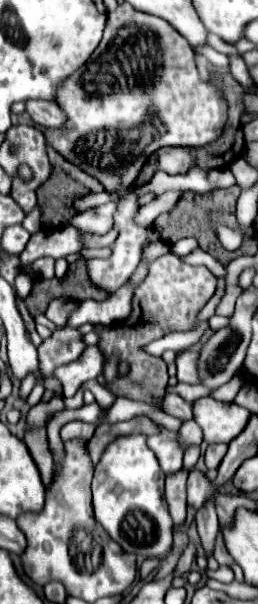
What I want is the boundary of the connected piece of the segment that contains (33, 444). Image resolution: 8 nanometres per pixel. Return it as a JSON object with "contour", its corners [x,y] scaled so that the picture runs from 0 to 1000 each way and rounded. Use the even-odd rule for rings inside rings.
{"contour":[[[209,647],[209,657],[186,667],[147,667],[132,671],[109,687],[101,687],[101,717],[93,717],[93,733],[163,786],[171,803],[194,806],[209,796],[209,760],[194,750],[194,733],[186,733],[186,697],[209,690],[209,684],[248,680],[248,654]]]}

